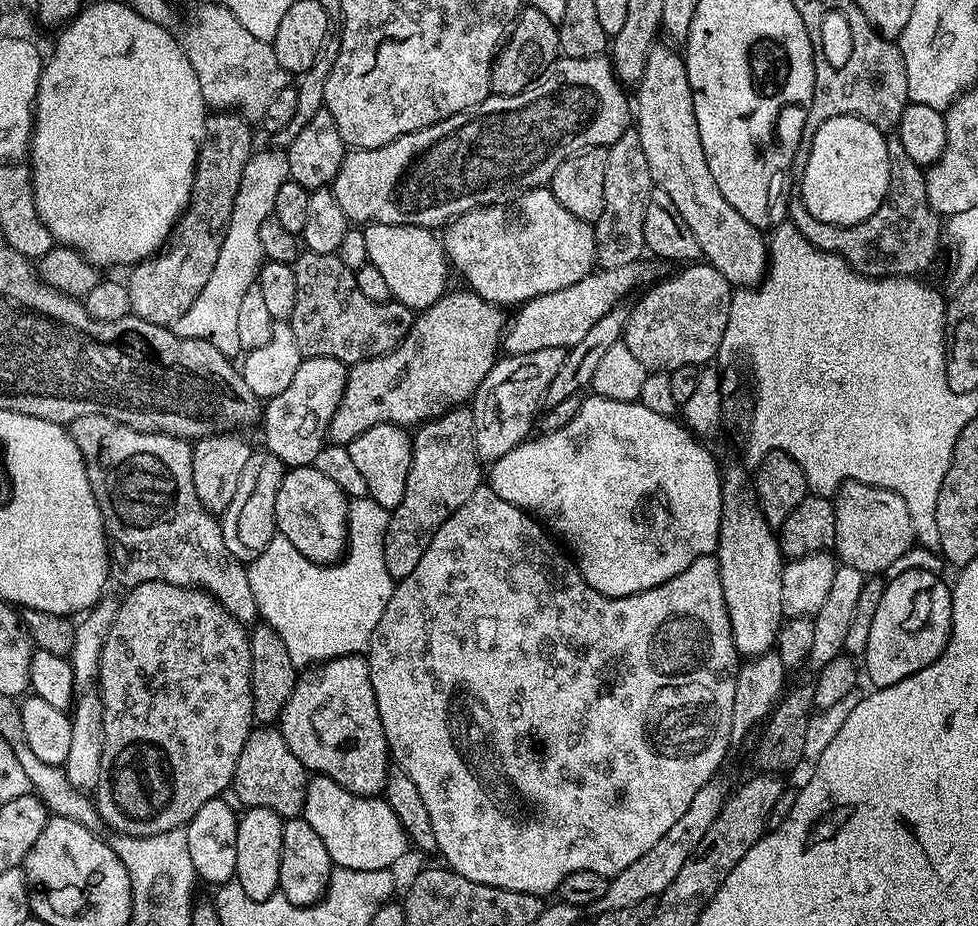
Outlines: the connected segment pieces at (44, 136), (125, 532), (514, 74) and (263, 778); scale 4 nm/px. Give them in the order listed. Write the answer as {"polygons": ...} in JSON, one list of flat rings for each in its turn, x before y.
{"polygons":[[[89,3,80,9,71,20,67,21,64,34,64,40,60,40,52,48,52,57,45,59,42,64,43,71,40,73,40,81,38,82,38,90,36,91,36,103,43,106,46,104,46,110,37,109,34,114,32,123,32,142,30,145,30,168,32,173,32,193,34,194,34,202,40,210,42,222,48,225,53,241,62,242,63,247,77,249,90,263,97,266,105,266,104,264,128,264,127,266,135,266,141,260,149,259,161,251,169,243,172,230,176,223,179,222,182,213,187,210,189,202,192,201,192,187,194,186,194,174,196,173,196,159,200,153,200,147,204,141,204,126,206,123,206,105,202,98,202,86,198,86,198,74,194,70,194,66,190,66,190,58,186,58,184,47,180,44,179,39,169,29,158,26,154,22,150,22,146,18,142,18,142,14,138,14,131,3,116,4,113,8,103,8,100,4]],[[86,414,73,420,70,431,84,459,86,474,90,478,92,493,100,507,104,531,110,544,110,576,113,581,124,584,125,589,142,582,170,582,183,588,203,588,215,593,216,584,211,580,216,568,226,561,226,538,215,515,204,515,191,491,163,492,171,484,190,486,194,482,192,469,192,444,177,436,161,432,139,432,114,418,102,414]],[[521,7,520,15,516,17,492,62,491,91,498,96,518,94,536,83,560,55,560,29,557,21,553,17,551,20,540,8]],[[256,726,246,738,242,754,238,754,230,788,233,793,236,791,245,809,265,807,283,818,296,818,303,813,309,779,308,769,298,762,298,758,294,758,279,727]]]}

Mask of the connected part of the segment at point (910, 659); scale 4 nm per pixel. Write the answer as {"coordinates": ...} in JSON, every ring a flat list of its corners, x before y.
{"coordinates":[[906,570,893,575,891,579,884,585,884,593,882,594,882,602,878,602,878,611,874,614,874,622,870,626,870,638,866,642,866,650,862,657,862,668,868,671,868,676,873,680,876,688,885,688,886,686,894,686,898,682,902,682,902,678,910,678,910,674,914,674,918,670,922,670,926,666,930,666,944,652,944,647,948,644,948,635,952,633,952,589,946,583,944,585,943,575,927,572,926,570]]}

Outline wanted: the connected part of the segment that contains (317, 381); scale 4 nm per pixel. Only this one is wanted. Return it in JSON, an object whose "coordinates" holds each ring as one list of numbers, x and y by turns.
{"coordinates":[[304,358,295,371,290,386,263,405,263,447,273,452,288,468,315,465,318,454,328,440,328,427,338,410,338,402,342,402,348,370,349,365,338,362,338,358]]}

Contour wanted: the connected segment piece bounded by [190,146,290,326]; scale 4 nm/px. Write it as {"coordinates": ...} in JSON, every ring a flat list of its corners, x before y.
{"coordinates":[[271,146,253,151,246,162,246,170,242,170,242,182,234,198,234,210,230,214,230,226,226,230,226,238,222,242,222,250,218,250,218,262,214,262,214,274,210,274,210,282,202,286,198,298,190,306,192,318,198,318,196,326,224,326,237,324,238,310,241,309,242,298,252,284,257,283,262,265,266,257,262,250,262,241,258,239,258,226,274,210,274,198,278,195,278,186,290,179,288,171,290,162,288,153,283,147]]}

